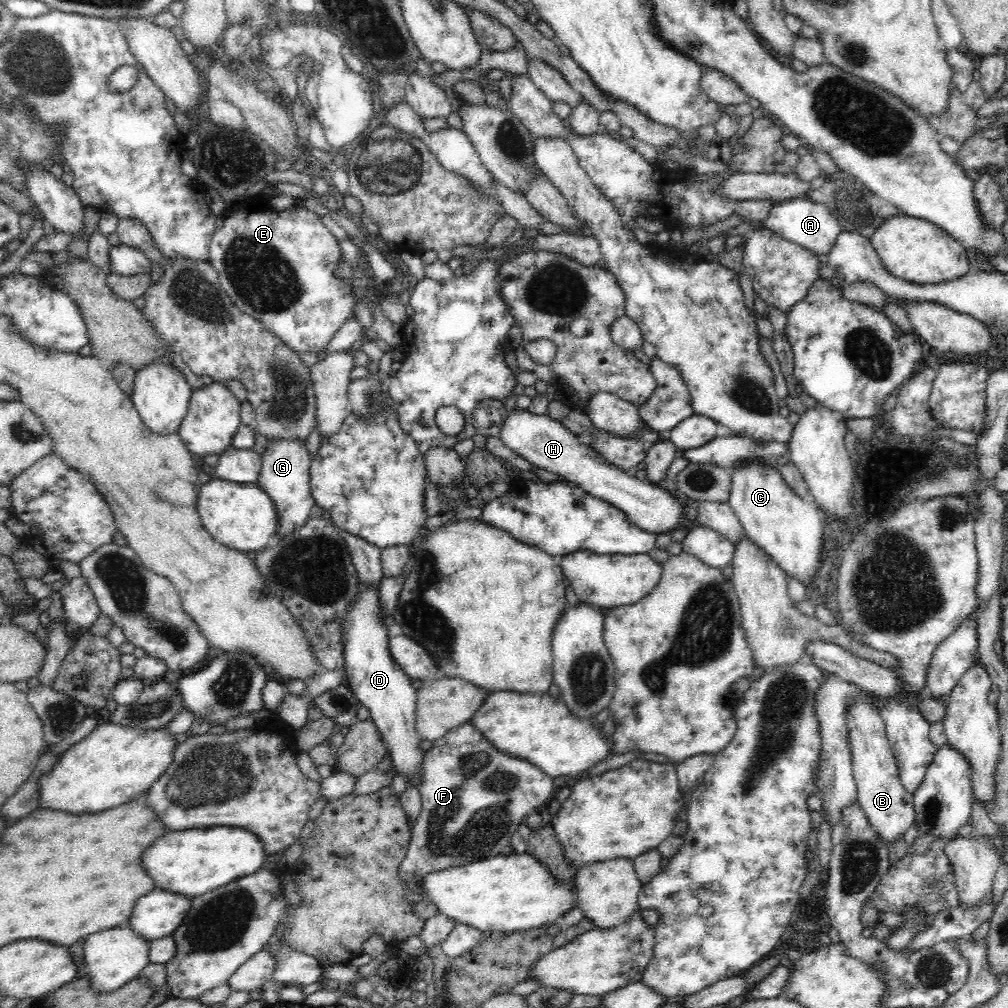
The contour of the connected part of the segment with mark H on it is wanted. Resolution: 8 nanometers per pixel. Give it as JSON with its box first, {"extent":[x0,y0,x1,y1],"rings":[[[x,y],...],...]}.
{"extent":[502,410,698,536],"rings":[[[524,410],[512,412],[502,426],[502,442],[534,467],[548,470],[561,477],[564,482],[570,482],[591,496],[624,511],[629,521],[643,532],[658,536],[663,533],[672,534],[681,527],[690,534],[698,525],[696,520],[685,521],[686,504],[681,503],[676,495],[659,486],[633,478],[632,472],[608,465],[608,461],[600,457],[588,442],[570,434],[562,423],[554,421],[547,414],[534,415]]]}

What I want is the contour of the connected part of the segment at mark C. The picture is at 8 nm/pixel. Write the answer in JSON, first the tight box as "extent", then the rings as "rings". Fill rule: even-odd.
{"extent":[729,464,825,587],"rings":[[[741,464],[740,468],[732,471],[729,506],[744,528],[746,538],[764,549],[786,576],[800,581],[805,587],[814,582],[822,566],[821,551],[825,545],[824,515],[816,504],[805,502],[797,496],[777,470],[767,468],[763,464]]]}

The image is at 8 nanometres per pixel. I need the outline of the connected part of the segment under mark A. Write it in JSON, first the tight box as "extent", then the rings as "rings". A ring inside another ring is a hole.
{"extent":[759,198,843,255],"rings":[[[793,198],[775,203],[768,216],[759,222],[760,226],[778,233],[786,240],[799,244],[818,255],[828,255],[837,236],[843,231],[839,222],[823,204],[808,198]]]}

